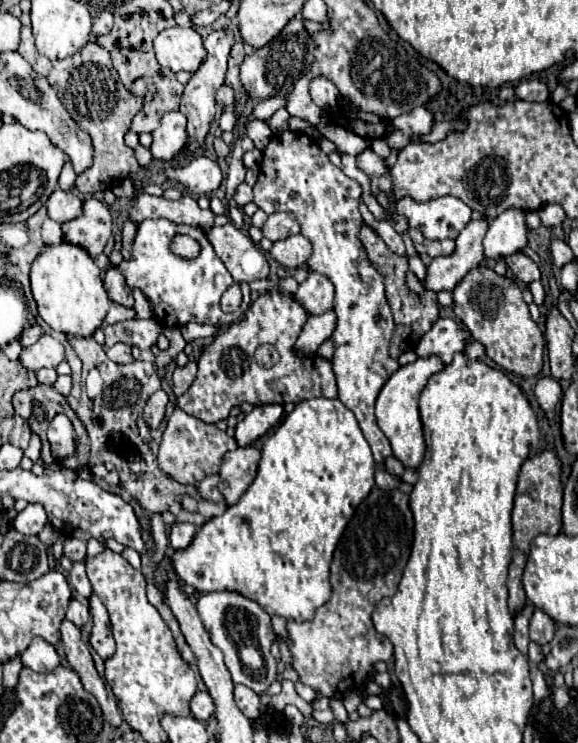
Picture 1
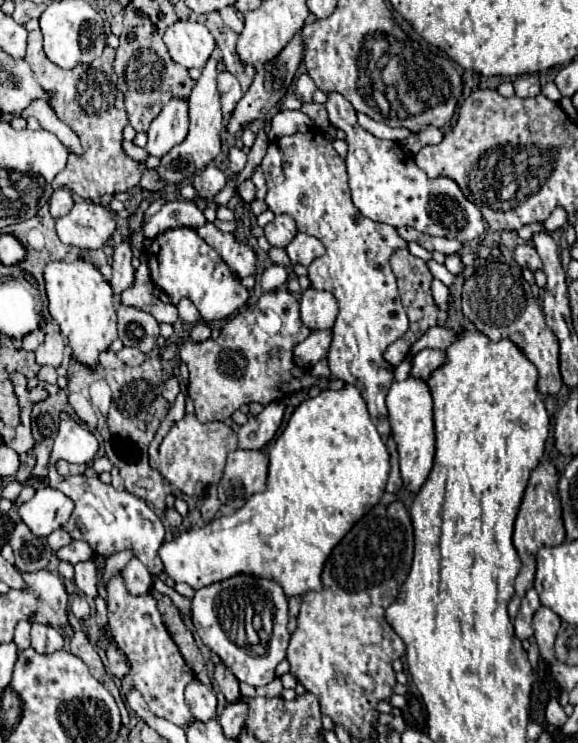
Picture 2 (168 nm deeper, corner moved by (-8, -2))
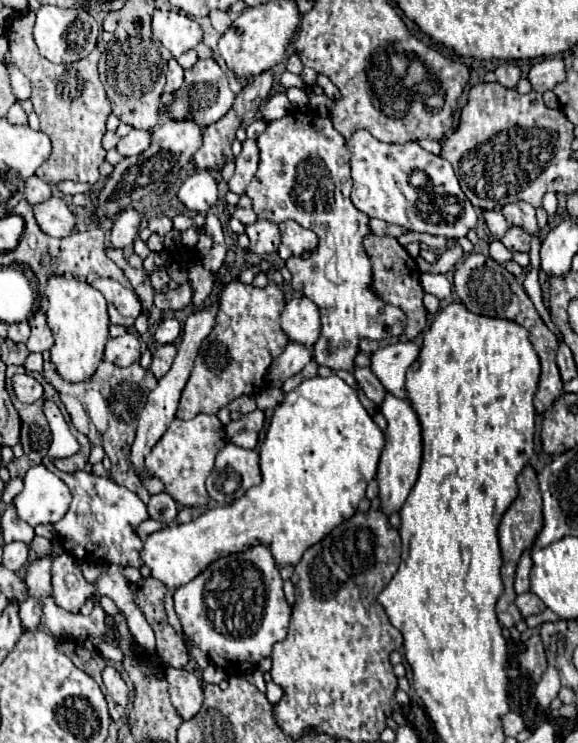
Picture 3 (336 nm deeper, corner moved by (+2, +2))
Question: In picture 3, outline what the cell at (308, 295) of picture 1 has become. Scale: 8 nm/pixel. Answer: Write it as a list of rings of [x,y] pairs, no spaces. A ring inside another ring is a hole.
[[[304,296],[292,298],[282,312],[282,330],[288,340],[314,346],[320,334],[320,310],[318,306]]]

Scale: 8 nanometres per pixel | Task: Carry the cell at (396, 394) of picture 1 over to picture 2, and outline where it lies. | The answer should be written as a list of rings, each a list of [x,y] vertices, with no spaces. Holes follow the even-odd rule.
[[[406,378],[404,382],[394,382],[386,396],[386,406],[390,414],[392,436],[396,440],[396,450],[400,458],[400,476],[408,492],[418,492],[426,482],[434,464],[434,422],[432,422],[432,396],[428,384],[418,378]]]

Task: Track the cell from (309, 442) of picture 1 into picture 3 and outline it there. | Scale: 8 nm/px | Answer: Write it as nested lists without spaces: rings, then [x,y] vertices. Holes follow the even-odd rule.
[[[330,374],[328,378],[316,376],[304,380],[298,388],[288,392],[284,402],[274,410],[272,422],[259,451],[262,482],[258,486],[252,486],[242,498],[232,504],[210,508],[200,518],[188,524],[170,524],[164,530],[150,534],[144,540],[142,560],[146,566],[150,566],[152,578],[170,588],[188,584],[206,566],[216,562],[216,558],[250,550],[256,544],[270,546],[278,568],[296,566],[308,546],[320,542],[338,524],[352,518],[352,514],[358,510],[358,502],[366,496],[368,482],[376,476],[382,448],[384,434],[364,410],[352,386],[348,386],[336,374]]]

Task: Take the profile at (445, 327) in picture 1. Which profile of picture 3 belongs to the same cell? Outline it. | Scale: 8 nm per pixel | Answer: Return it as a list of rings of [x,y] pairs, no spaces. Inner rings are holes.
[[[398,342],[386,348],[380,348],[372,354],[372,372],[384,384],[388,392],[398,398],[406,396],[404,374],[412,362],[420,356],[420,346],[416,342]]]

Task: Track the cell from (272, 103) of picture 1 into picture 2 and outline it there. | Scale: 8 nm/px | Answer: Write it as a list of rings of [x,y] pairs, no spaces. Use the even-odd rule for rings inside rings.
[[[302,72],[302,74],[298,76],[298,80],[296,80],[296,94],[298,94],[304,102],[312,102],[314,90],[316,90],[314,80],[312,80],[306,72]]]

